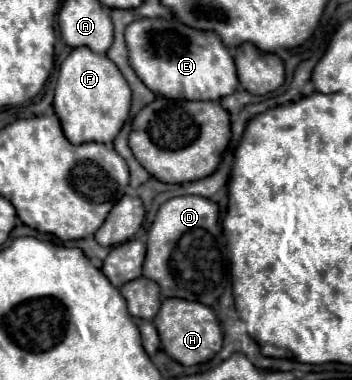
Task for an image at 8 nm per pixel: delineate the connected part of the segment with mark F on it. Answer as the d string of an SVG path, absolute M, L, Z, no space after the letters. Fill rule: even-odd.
M88 47L72 49L60 65L58 85L54 91L54 113L60 119L66 139L74 145L98 141L112 143L130 113L130 87L118 67L106 57L96 55Z

